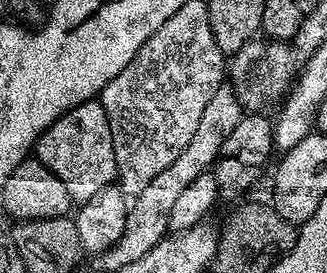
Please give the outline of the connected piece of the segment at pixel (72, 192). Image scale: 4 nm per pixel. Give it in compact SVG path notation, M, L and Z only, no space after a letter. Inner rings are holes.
M96 98L88 99L83 105L75 105L57 118L37 138L35 158L47 165L47 169L51 169L51 173L55 173L63 185L67 185L67 193L73 198L74 204L91 201L95 193L110 186L118 178L118 173L111 141L111 125L107 125L107 113L101 102Z

